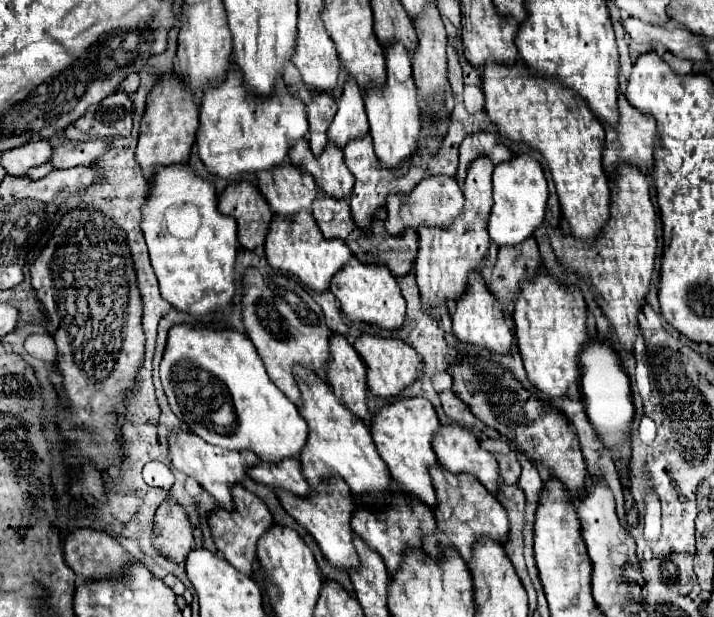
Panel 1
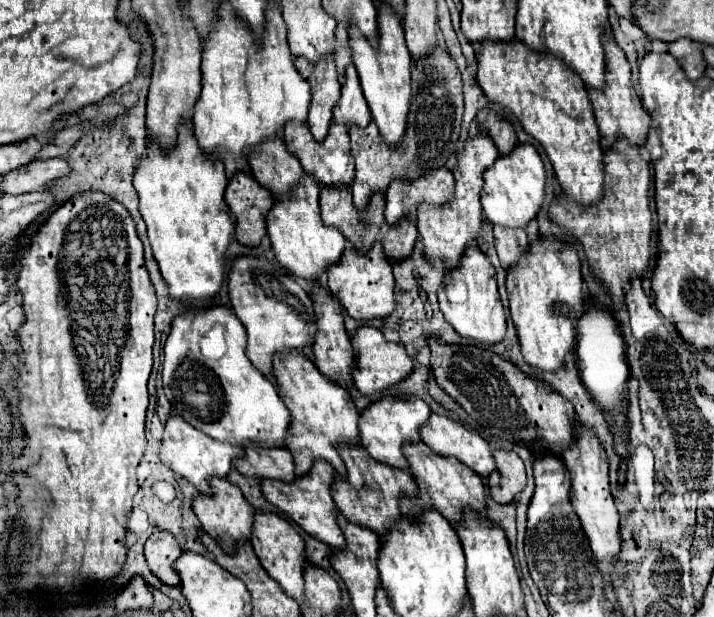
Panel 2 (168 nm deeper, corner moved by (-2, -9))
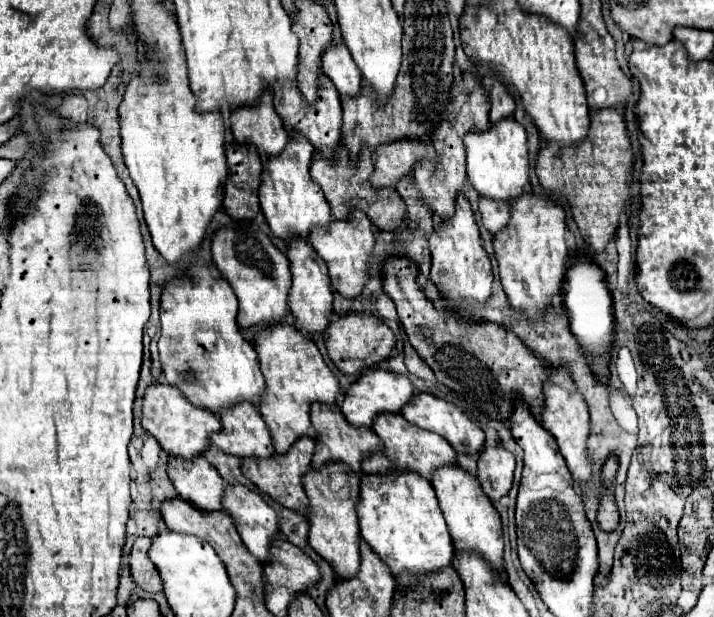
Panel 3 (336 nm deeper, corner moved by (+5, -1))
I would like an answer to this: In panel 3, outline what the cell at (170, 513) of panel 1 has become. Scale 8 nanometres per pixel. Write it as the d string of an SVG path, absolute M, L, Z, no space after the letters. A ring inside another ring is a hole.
M140 536L136 538L130 554L130 574L134 578L134 584L144 588L146 592L160 592L162 580L158 576L158 570L148 560L148 548L152 546L152 538Z

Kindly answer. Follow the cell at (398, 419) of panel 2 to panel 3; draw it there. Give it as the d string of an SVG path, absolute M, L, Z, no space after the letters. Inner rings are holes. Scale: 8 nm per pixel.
M374 368L374 370L366 370L354 384L350 384L350 388L344 394L342 400L342 414L346 416L346 420L352 426L372 426L372 420L380 414L380 412L400 412L400 408L404 404L408 404L414 396L414 388L412 382L408 380L408 376L404 374L396 374L396 372L388 372L382 368Z

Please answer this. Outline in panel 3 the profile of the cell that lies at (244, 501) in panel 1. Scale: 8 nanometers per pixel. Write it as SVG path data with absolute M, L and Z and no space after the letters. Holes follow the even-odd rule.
M204 458L198 460L178 460L168 462L168 476L178 490L178 494L204 512L216 512L222 508L224 480L218 470Z

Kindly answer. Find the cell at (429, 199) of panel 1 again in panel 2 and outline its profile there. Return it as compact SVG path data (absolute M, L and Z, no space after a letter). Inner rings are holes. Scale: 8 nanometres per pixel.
M447 168L433 170L419 180L403 182L393 180L385 192L385 220L391 226L397 226L401 218L409 214L411 208L421 204L431 206L445 206L455 198L455 180Z

